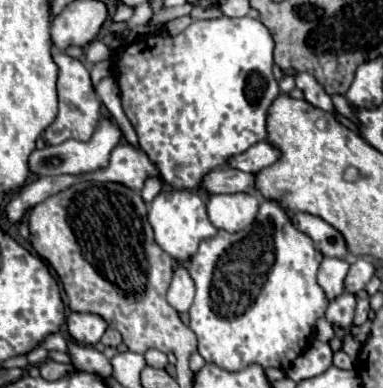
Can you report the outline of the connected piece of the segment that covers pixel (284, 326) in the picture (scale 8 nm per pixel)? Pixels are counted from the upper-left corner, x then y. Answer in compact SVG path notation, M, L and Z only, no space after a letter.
M275 199L263 201L253 225L231 235L219 231L215 239L207 239L199 245L193 259L189 261L189 275L193 277L197 295L189 309L189 327L197 335L201 357L227 371L239 371L251 363L283 369L287 357L289 369L289 365L307 349L315 321L325 313L329 303L315 279L323 255L309 235L293 227L287 209Z

